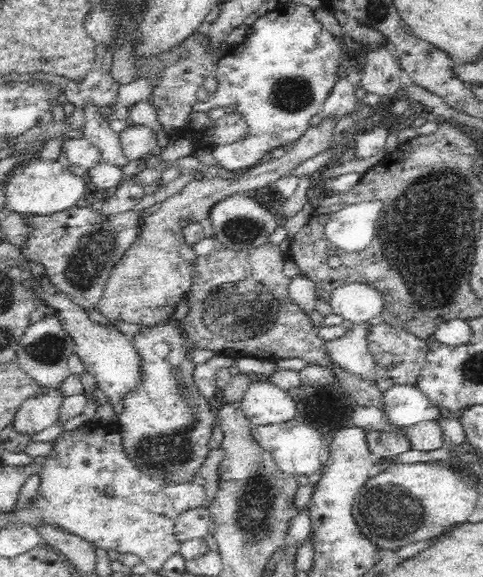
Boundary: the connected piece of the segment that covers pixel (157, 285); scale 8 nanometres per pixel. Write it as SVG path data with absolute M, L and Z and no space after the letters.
M323 119L318 126L311 126L296 145L287 148L282 158L264 160L232 180L209 176L192 181L181 192L145 208L141 212L142 226L139 234L110 271L96 309L112 322L126 321L140 325L153 325L172 315L182 294L191 289L192 282L190 262L184 260L179 253L180 245L184 242L179 224L182 221L201 221L210 217L214 204L229 196L252 195L255 191L264 191L278 177L290 174L304 161L330 148L333 140L337 139L334 134L335 126L336 121Z

